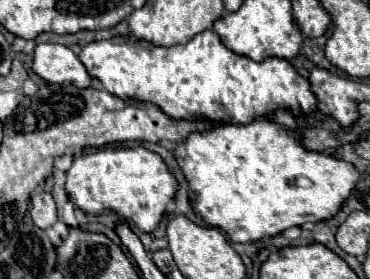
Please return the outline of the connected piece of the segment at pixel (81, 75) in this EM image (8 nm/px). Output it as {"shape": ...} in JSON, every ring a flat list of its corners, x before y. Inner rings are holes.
{"shape":[[40,43,34,49,32,71,40,75,48,83,56,85,74,85,74,87,90,87,92,77,80,59,66,45,56,43]]}

